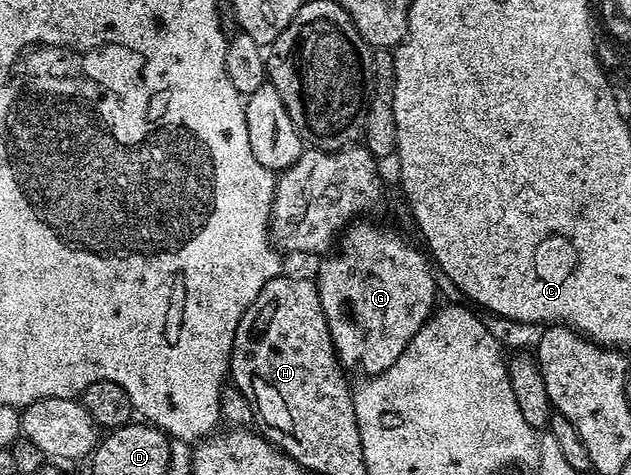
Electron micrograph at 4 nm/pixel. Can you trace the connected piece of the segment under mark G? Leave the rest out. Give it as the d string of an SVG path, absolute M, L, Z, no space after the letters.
M358 219L346 226L337 242L336 252L327 256L323 260L327 261L319 267L316 284L339 361L347 370L359 369L366 373L362 375L377 375L388 371L388 367L404 355L404 347L412 343L416 331L420 331L422 324L435 312L435 270L431 258L421 248L418 250L408 238L401 237L386 225L366 220L370 219Z

